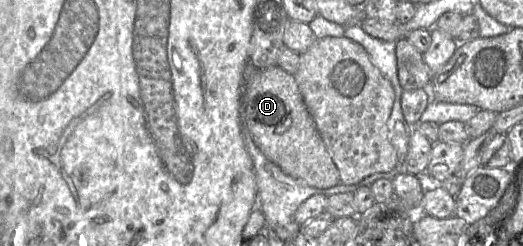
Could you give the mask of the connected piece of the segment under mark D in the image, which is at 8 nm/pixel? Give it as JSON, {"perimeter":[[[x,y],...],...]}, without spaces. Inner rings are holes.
{"perimeter":[[[251,62],[245,65],[240,99],[240,127],[242,135],[243,132],[248,132],[267,159],[299,182],[319,189],[328,189],[340,184],[339,170],[303,101],[294,76],[279,66],[255,68]]]}

